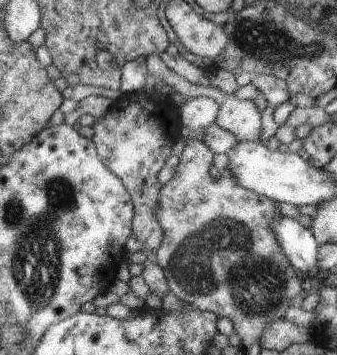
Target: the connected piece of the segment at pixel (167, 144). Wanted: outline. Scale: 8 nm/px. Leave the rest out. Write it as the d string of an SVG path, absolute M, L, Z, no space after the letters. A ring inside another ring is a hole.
M127 93L124 96L118 97L112 103L110 110L103 117L103 119L99 119L99 121L94 125L94 130L96 133L94 134L93 140L96 142L96 145L99 146L100 155L103 157L103 160L107 162L107 164L112 168L112 171L116 173L118 177L124 182L124 185L127 185L127 188L131 191L133 200L135 201L136 206L136 217L135 217L135 228L134 235L140 241L143 241L148 249L152 249L152 251L157 252L160 249L161 245L164 245L165 240L165 231L162 227L161 221L157 217L157 211L159 210L160 196L163 192L163 187L165 185L162 184L162 181L158 179L158 175L160 175L160 171L162 171L163 167L166 167L166 161L170 159L172 155L172 151L174 151L174 145L178 143L178 140L181 139L181 127L184 125L181 120L181 113L179 112L181 109L177 106L176 99L166 96L161 96L159 94L149 96L148 94L130 94Z

